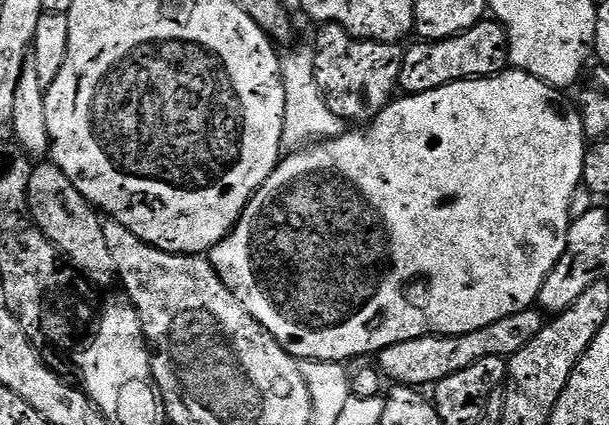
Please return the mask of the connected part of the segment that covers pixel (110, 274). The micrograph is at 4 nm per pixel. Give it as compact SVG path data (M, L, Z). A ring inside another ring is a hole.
M54 163L33 164L30 175L27 212L32 213L35 228L56 244L57 249L70 262L71 268L81 272L93 286L108 285L117 280L114 259L110 247L106 247L104 221L101 214L66 179L66 175Z

